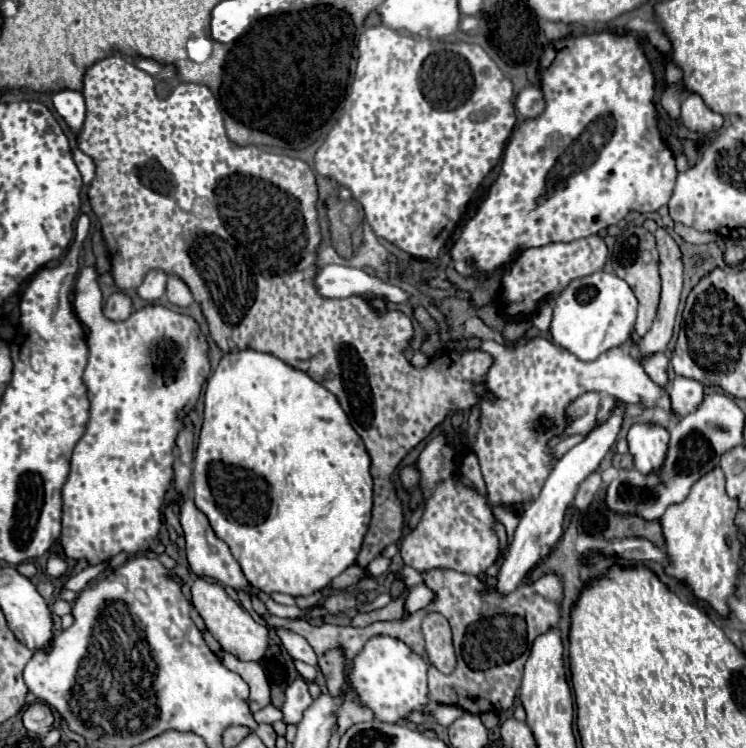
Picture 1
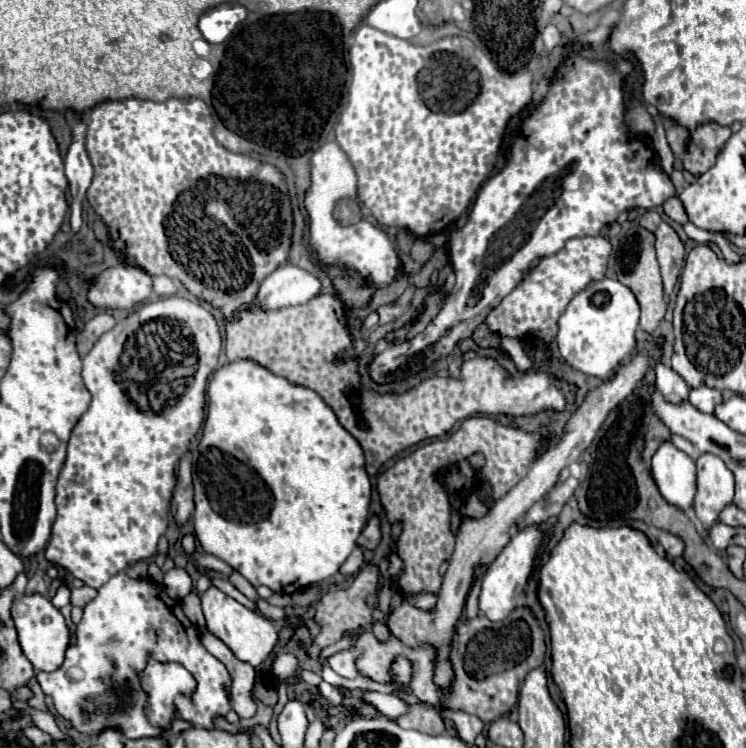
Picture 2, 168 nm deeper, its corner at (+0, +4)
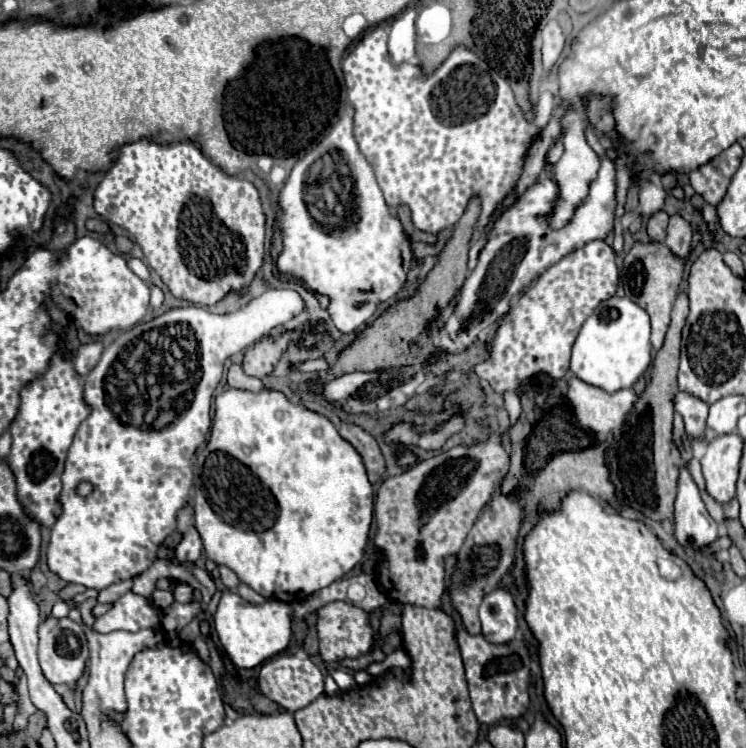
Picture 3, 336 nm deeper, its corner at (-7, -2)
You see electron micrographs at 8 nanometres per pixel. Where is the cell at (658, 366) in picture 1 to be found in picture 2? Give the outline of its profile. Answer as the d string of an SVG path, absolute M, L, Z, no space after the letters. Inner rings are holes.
M658 363L656 365L656 389L662 393L664 401L668 403L682 403L688 401L690 387L684 383L680 375L676 375L670 367Z

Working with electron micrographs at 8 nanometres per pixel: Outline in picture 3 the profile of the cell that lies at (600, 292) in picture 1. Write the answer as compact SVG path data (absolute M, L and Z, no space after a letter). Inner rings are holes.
M617 297L603 301L595 311L585 319L579 337L573 345L571 371L581 381L601 387L609 393L631 387L649 367L651 349L649 349L649 315L635 305L629 297Z

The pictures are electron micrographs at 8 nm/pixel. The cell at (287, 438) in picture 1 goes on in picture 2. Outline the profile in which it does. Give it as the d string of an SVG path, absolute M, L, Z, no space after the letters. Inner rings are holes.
M246 359L228 363L212 375L208 383L208 417L204 423L204 433L198 443L198 449L192 453L192 467L194 467L192 479L194 479L194 503L196 503L194 529L196 539L202 545L202 551L228 563L234 571L244 575L254 587L266 585L276 593L292 595L308 585L330 579L334 573L338 573L346 557L354 551L356 539L360 537L368 519L372 485L364 469L364 453L360 443L348 431L344 431L344 427L340 427L334 411L314 391L308 391L306 387L296 387L288 383L288 379L272 375L270 371L264 371L264 367L260 367L258 363Z

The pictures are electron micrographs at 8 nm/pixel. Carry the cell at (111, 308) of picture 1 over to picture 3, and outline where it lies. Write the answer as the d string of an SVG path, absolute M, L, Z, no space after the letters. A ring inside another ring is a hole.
M93 341L93 343L85 343L77 349L77 355L75 355L75 369L81 377L85 377L99 361L103 353L103 345L101 341Z

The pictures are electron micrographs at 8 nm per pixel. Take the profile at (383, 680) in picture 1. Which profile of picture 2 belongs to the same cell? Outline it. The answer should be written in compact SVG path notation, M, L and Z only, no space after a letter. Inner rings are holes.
M396 659L396 661L394 661L394 665L392 665L392 675L394 675L396 681L408 683L410 673L412 673L412 667L410 667L408 659Z

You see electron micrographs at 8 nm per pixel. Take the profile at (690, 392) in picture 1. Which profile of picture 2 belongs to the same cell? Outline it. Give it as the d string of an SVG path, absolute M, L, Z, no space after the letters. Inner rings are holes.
M698 387L690 391L690 403L698 409L704 411L708 415L714 415L716 405L722 403L722 393L718 389L710 389L710 387Z

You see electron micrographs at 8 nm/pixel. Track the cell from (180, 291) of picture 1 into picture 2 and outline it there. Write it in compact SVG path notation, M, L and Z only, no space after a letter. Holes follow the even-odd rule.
M162 275L162 277L152 277L152 289L156 295L160 297L166 297L166 295L174 295L176 293L176 287L172 283L170 277Z

